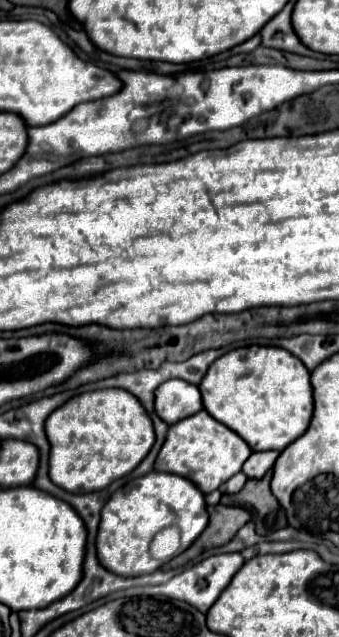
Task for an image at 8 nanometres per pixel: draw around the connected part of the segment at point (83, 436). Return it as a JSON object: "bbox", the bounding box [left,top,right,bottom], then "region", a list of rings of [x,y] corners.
{"bbox":[47,389,155,493],"region":[[[125,389],[89,391],[69,399],[47,417],[51,443],[49,477],[71,493],[91,493],[129,475],[155,443],[153,423],[135,395]]]}

